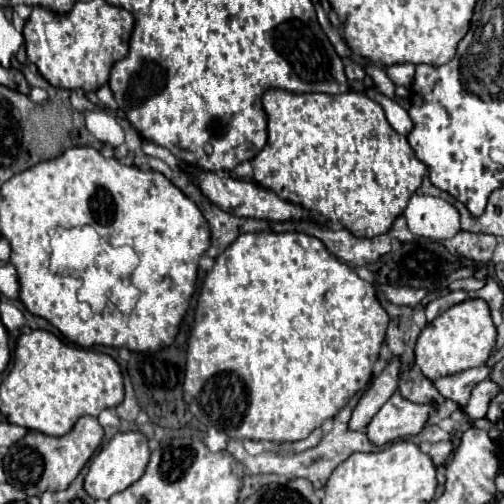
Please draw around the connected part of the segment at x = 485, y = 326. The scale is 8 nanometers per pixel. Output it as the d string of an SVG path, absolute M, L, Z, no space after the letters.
M471 298L451 306L421 330L415 344L415 364L433 382L441 376L457 374L467 368L485 364L493 348L495 348L495 326L489 314L489 306L479 298Z

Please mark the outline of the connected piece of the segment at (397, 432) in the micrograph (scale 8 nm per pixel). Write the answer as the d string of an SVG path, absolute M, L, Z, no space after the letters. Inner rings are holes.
M395 392L369 422L367 436L377 446L383 446L403 436L415 436L427 426L427 420L435 414L435 410L435 402L413 404Z

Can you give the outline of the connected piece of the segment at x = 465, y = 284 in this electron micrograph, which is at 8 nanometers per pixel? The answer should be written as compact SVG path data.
M463 278L463 280L455 280L449 284L449 290L467 290L467 292L475 292L485 284L485 280L477 280L477 278Z

